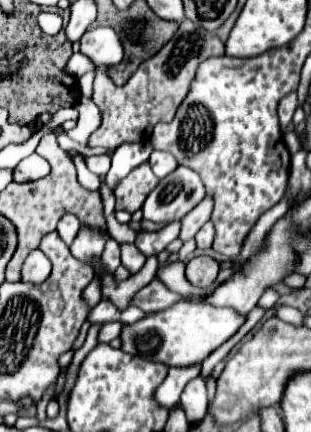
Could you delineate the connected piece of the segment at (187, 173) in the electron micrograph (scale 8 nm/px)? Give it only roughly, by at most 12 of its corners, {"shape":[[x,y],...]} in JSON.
{"shape":[[179,165],[143,203],[147,221],[181,221],[205,195]]}

